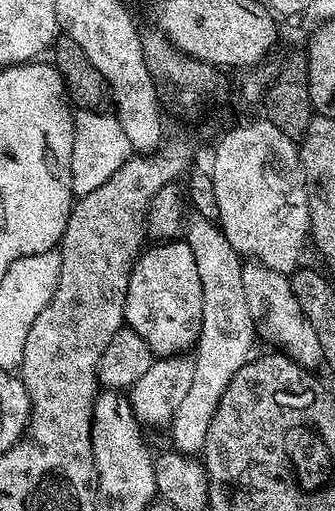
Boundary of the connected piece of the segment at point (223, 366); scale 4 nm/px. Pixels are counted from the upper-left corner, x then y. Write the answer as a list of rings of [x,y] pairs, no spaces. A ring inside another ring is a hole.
[[[194,214],[188,220],[183,241],[191,245],[191,254],[199,268],[199,285],[203,285],[203,321],[191,355],[191,389],[187,389],[187,397],[177,403],[171,430],[172,446],[183,455],[193,457],[204,448],[207,425],[211,425],[211,417],[215,415],[227,385],[231,385],[235,373],[239,373],[254,354],[255,324],[251,309],[247,309],[247,296],[243,293],[243,257],[233,248],[231,241],[227,241],[220,226]]]

